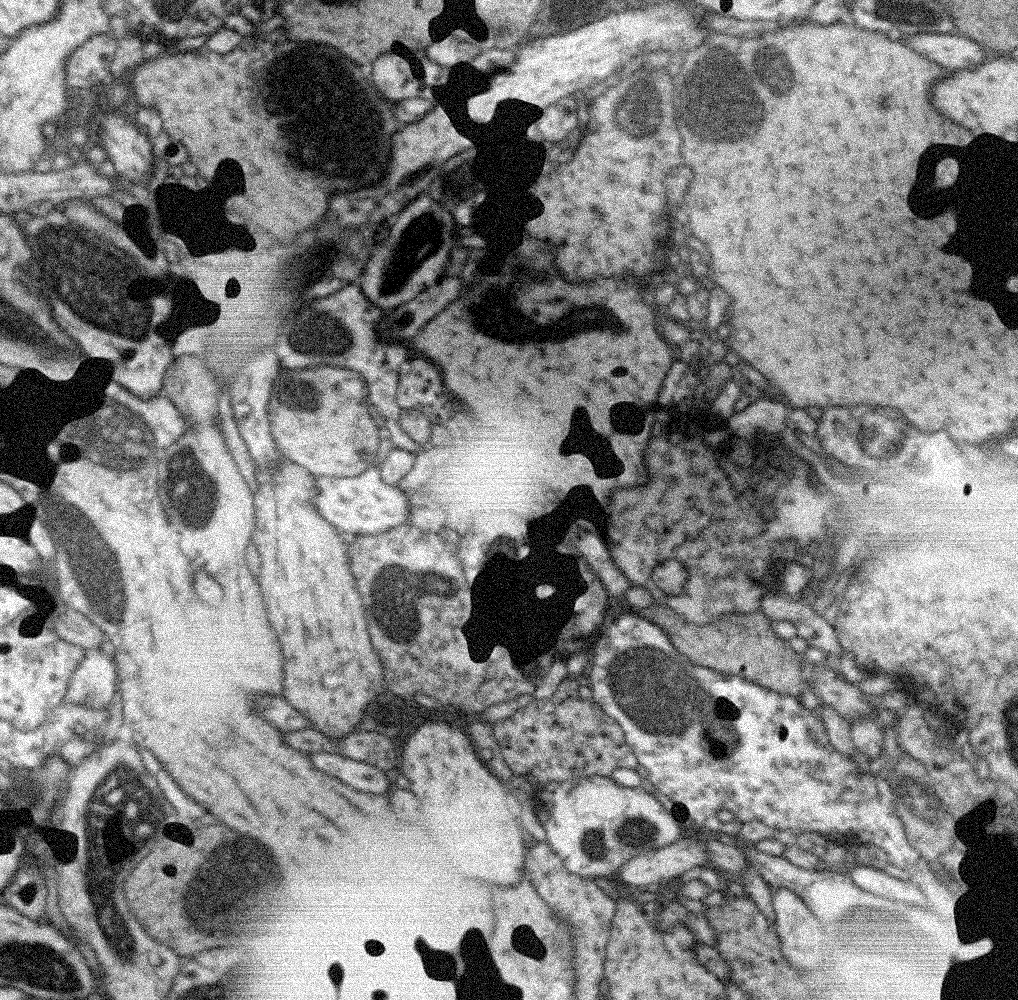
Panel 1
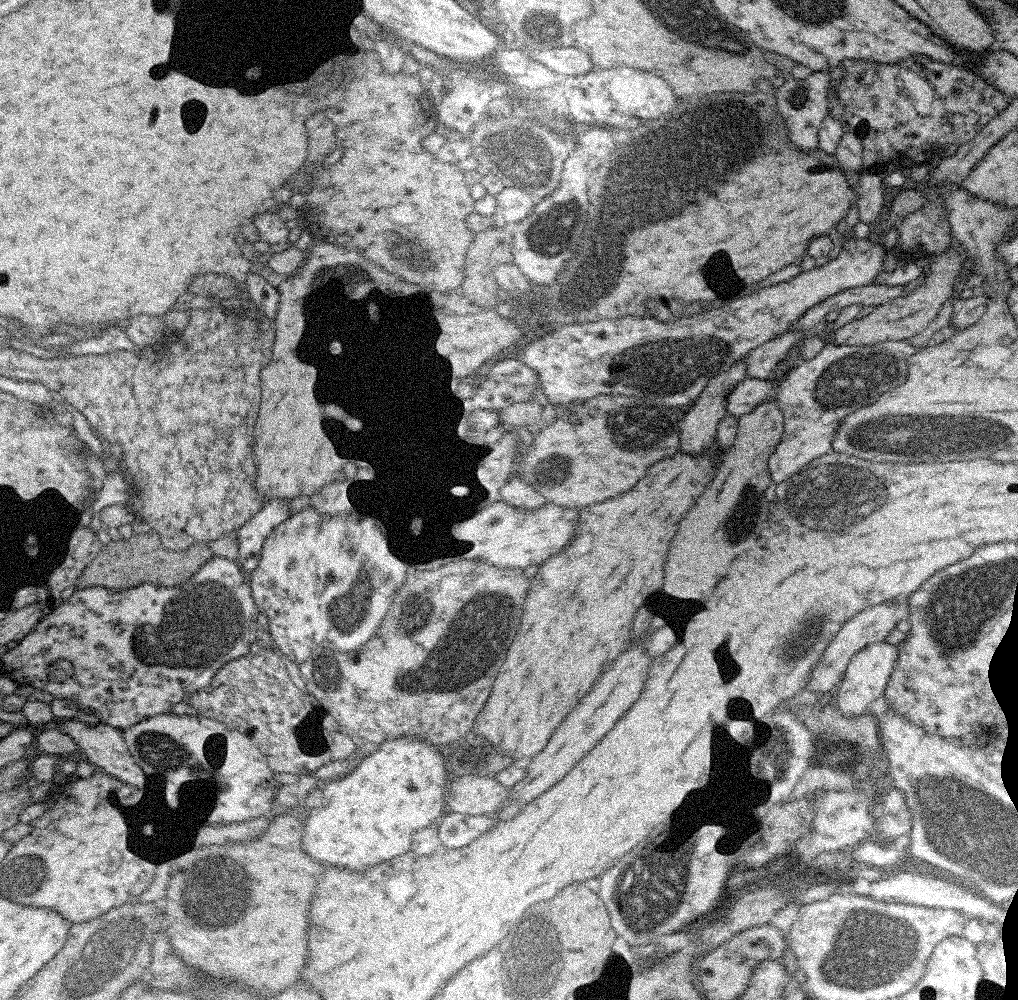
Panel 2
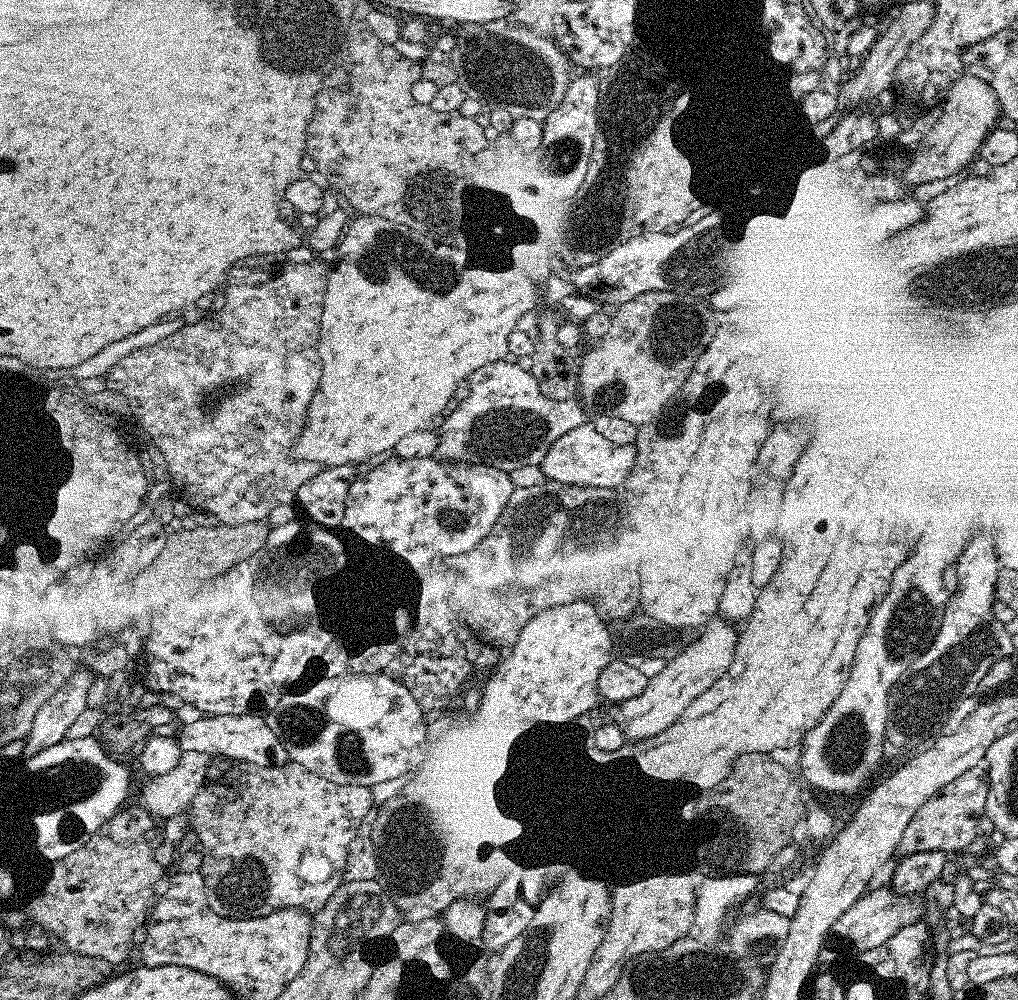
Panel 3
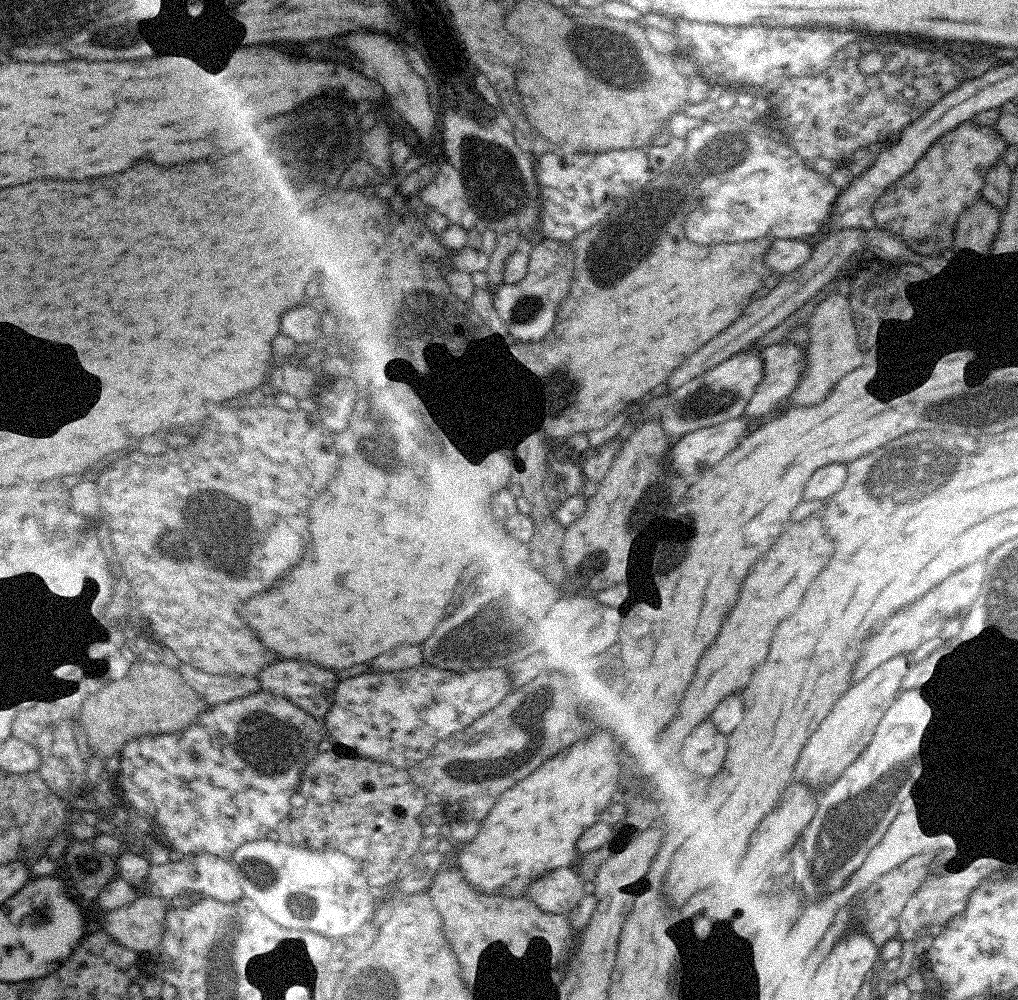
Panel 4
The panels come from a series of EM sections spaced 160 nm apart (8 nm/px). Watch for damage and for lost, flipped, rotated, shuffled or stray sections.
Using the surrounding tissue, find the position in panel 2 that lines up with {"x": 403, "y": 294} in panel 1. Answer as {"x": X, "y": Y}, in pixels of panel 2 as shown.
{"x": 568, "y": 304}

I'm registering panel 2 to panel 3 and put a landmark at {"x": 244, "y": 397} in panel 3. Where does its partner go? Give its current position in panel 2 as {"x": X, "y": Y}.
{"x": 189, "y": 421}

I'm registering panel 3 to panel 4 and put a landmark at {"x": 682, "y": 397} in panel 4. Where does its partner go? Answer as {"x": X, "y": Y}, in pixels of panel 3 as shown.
{"x": 697, "y": 249}

